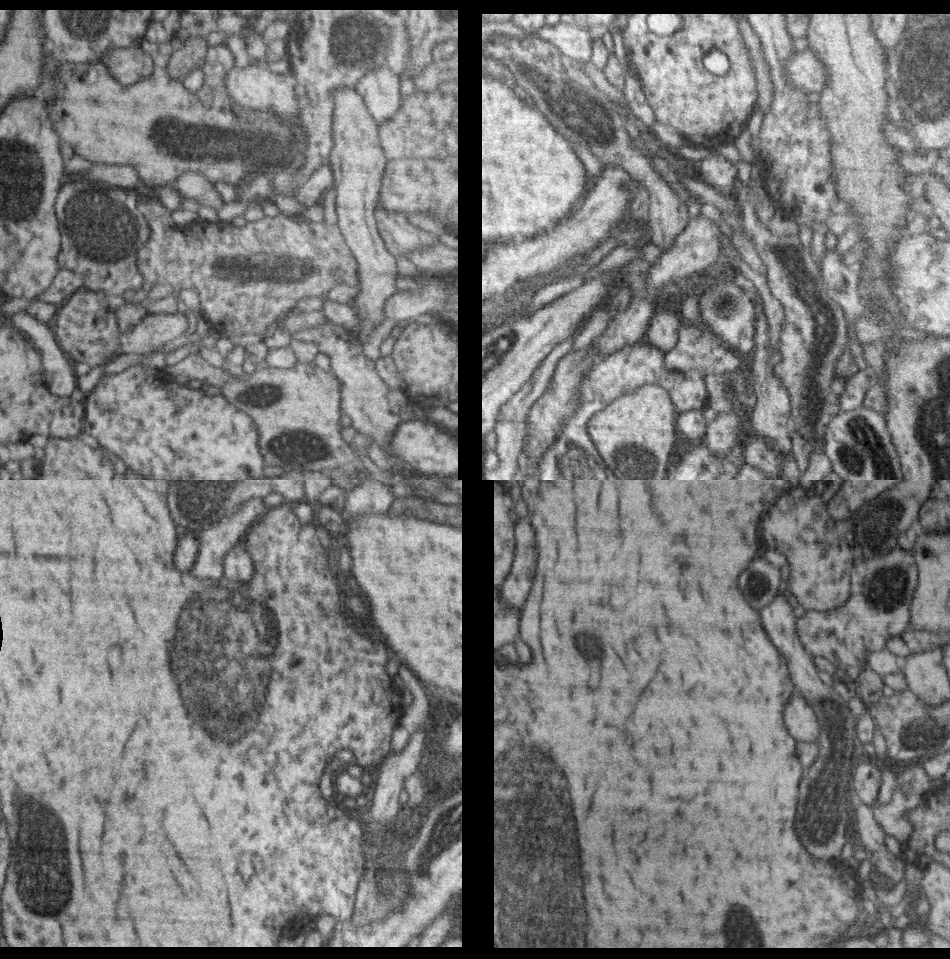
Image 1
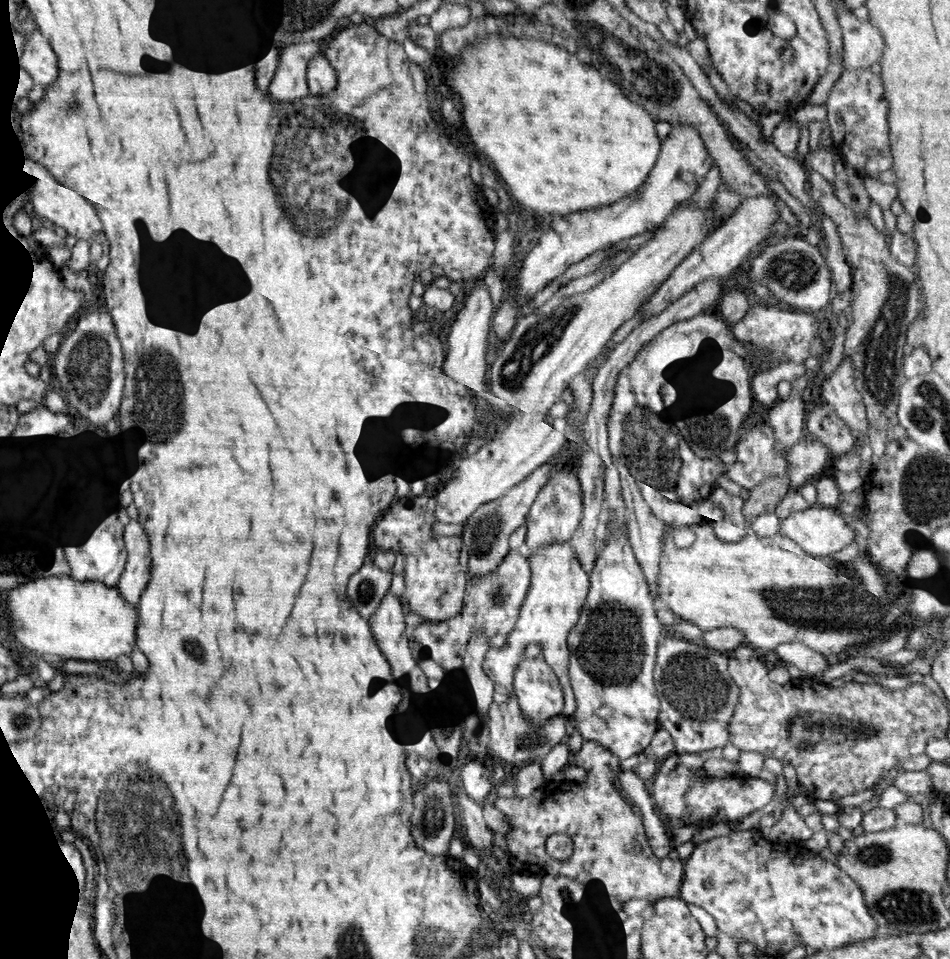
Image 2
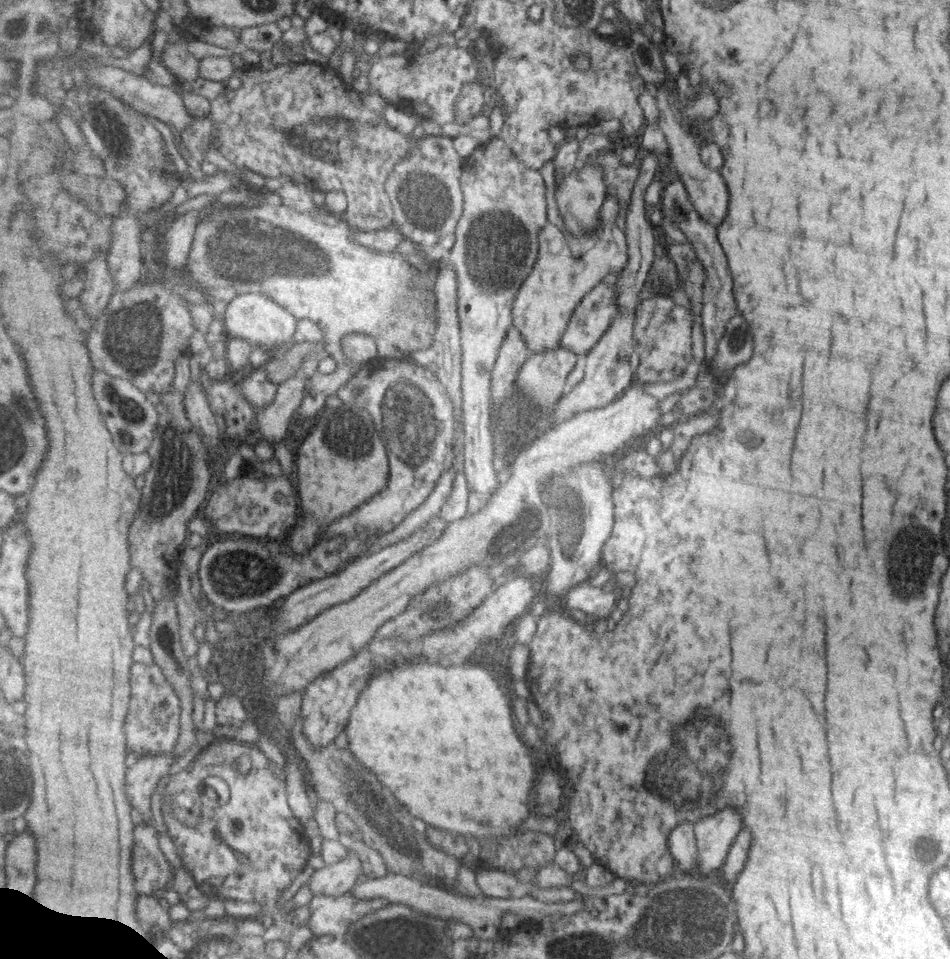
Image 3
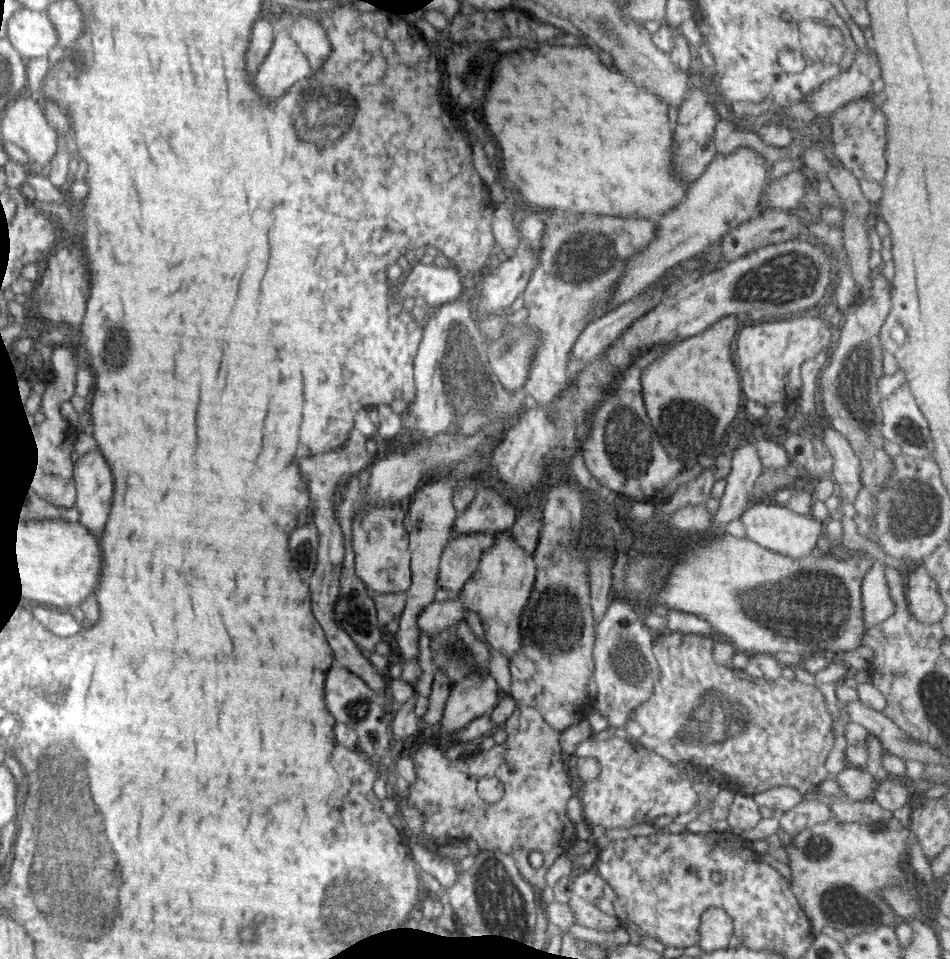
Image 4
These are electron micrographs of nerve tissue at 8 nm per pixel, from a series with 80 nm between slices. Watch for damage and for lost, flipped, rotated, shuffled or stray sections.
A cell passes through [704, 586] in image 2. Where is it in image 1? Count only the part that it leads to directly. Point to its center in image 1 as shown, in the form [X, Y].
[162, 129]

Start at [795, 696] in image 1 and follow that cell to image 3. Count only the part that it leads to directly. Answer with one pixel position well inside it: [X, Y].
[707, 190]

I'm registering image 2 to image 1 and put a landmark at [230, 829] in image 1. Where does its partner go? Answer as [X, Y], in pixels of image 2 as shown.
[346, 358]

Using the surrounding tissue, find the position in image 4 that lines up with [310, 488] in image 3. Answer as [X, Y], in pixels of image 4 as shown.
[721, 372]

